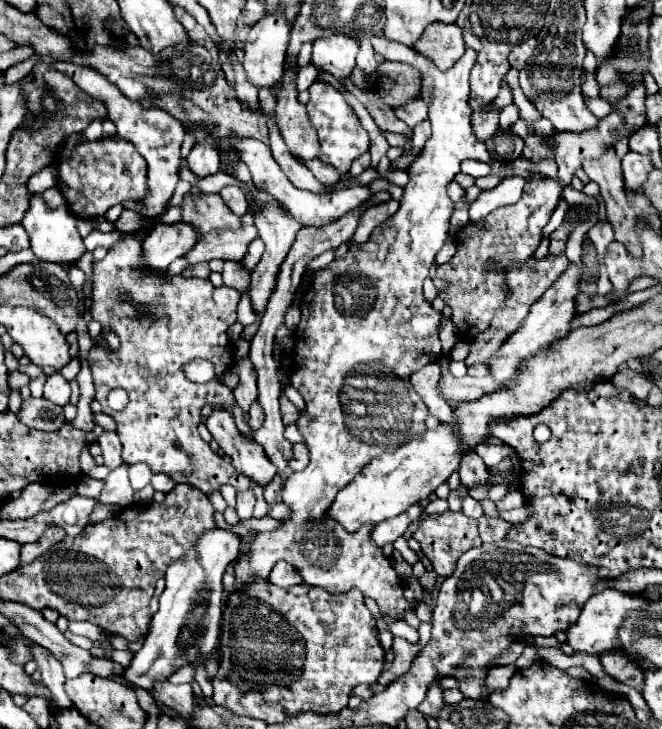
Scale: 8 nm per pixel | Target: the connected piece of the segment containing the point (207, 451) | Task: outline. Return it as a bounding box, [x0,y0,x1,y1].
[86,231,252,493]

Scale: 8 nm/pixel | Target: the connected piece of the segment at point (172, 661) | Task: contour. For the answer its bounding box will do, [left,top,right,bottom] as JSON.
[124,529,242,697]

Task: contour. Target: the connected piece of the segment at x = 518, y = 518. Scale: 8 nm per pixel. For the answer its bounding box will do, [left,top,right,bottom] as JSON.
[498,507,530,523]

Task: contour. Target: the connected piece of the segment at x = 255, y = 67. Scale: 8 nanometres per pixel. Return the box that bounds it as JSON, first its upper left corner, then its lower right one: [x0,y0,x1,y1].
[242,15,290,87]

